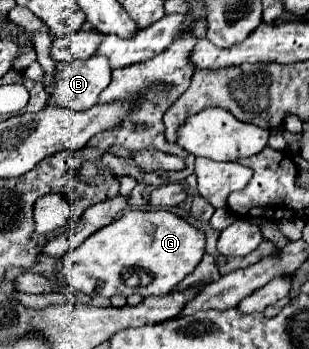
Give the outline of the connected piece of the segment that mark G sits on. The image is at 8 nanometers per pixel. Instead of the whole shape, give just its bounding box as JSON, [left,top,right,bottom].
[57,211,205,299]

